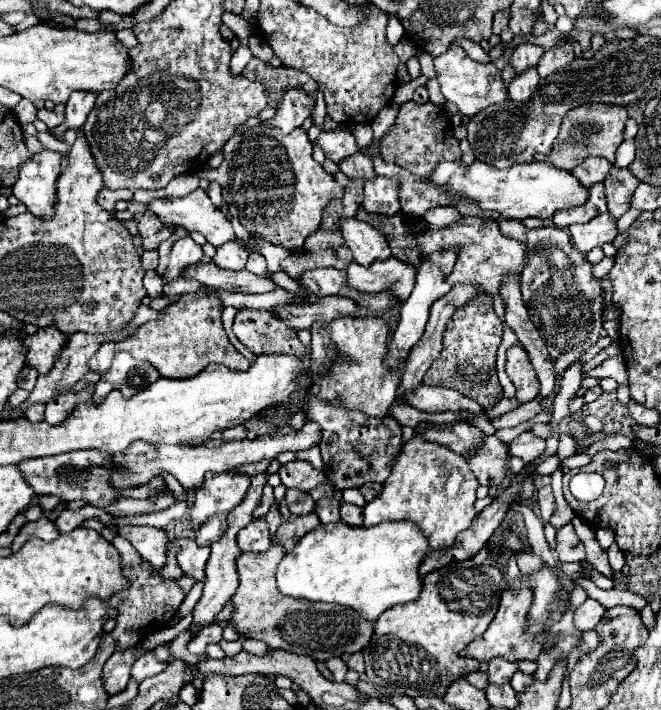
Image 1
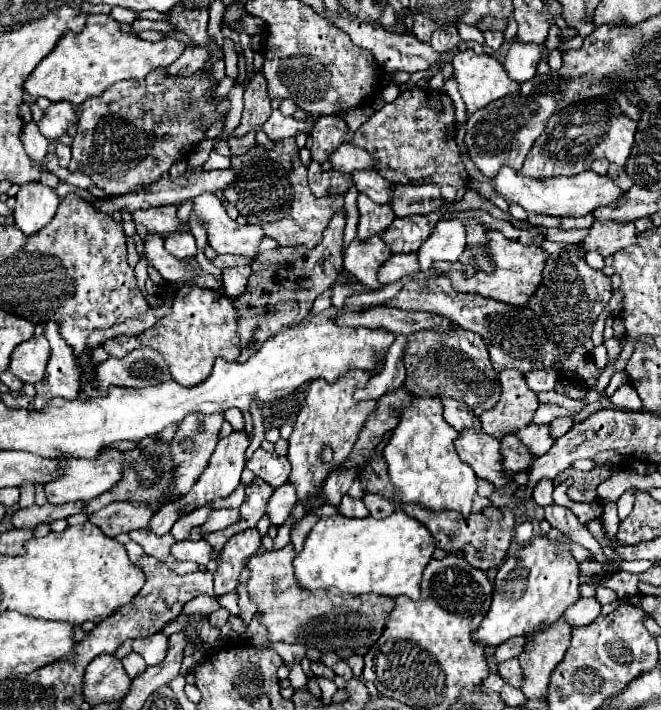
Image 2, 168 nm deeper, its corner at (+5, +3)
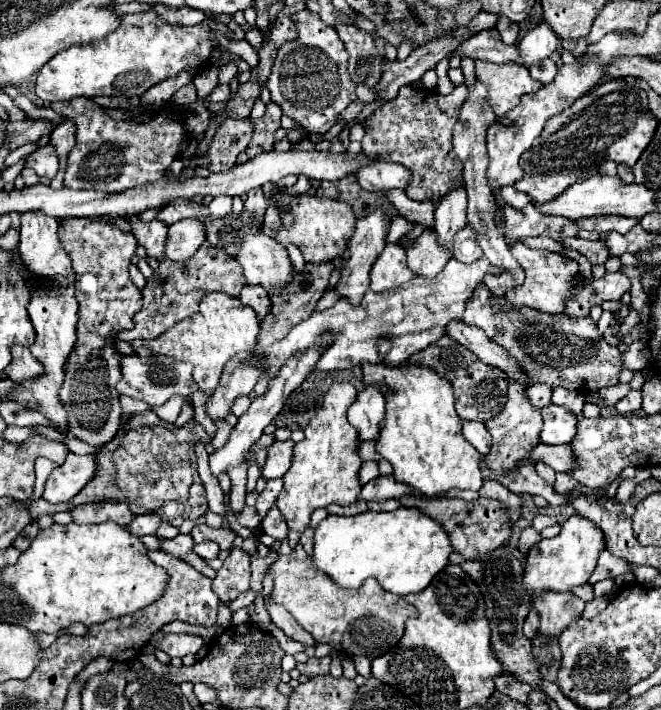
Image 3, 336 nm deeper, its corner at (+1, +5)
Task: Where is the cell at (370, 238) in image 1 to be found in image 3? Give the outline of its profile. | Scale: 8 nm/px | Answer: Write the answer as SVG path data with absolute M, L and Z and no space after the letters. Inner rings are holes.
M385 245L383 253L377 257L377 263L371 269L371 291L381 293L389 287L397 287L405 281L411 281L413 277L417 277L417 273L413 273L407 267L405 261L405 249L401 245Z

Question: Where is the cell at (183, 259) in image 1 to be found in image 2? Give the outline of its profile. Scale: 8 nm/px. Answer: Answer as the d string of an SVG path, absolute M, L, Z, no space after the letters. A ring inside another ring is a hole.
M173 233L165 237L165 249L177 259L187 259L197 255L195 237L191 233Z

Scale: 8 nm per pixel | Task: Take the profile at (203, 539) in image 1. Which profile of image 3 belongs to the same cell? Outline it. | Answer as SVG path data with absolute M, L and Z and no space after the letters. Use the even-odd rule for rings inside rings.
M245 507L245 509L237 515L237 519L239 519L239 523L241 523L241 525L245 525L245 527L247 527L247 529L251 529L251 531L259 529L259 523L261 523L261 517L257 515L255 507Z

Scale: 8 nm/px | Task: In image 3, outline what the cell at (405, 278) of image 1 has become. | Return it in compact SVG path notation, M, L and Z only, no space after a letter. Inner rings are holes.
M425 229L407 249L407 265L421 277L435 277L451 257L453 253L437 243L433 229Z

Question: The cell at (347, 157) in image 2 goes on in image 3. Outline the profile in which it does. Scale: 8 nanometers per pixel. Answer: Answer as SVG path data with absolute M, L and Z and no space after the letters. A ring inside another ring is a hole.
M375 161L363 167L355 177L359 185L371 193L387 193L391 189L405 191L411 183L411 173L403 165L389 161Z

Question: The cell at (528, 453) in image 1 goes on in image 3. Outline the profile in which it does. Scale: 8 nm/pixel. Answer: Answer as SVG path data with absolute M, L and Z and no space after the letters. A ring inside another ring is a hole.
M551 403L549 407L541 409L541 417L543 417L543 431L541 431L543 443L561 445L573 441L577 433L577 417L571 409Z

